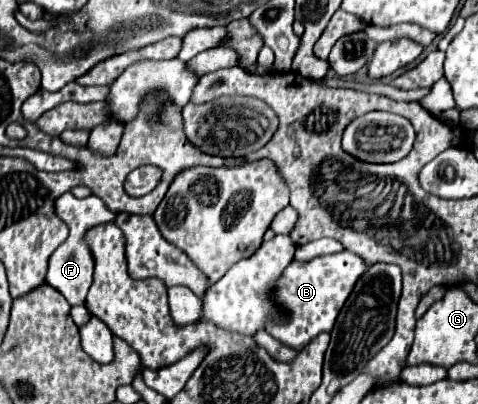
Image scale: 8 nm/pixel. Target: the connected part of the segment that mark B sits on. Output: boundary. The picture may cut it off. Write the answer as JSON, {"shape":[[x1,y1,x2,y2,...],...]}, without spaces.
{"shape":[[340,251,334,255,322,255,316,257,312,261,292,261,286,271,282,273,280,281,276,283,276,291,274,291,274,301,288,309,292,313,292,319,286,325,274,325,268,323,266,331,278,339,282,345,294,349,294,351,302,351,316,335,320,333,330,333,334,327,334,321,344,305,344,301,348,299,354,283,358,281,358,277,366,271,366,263,364,259,356,257,350,251]]}

